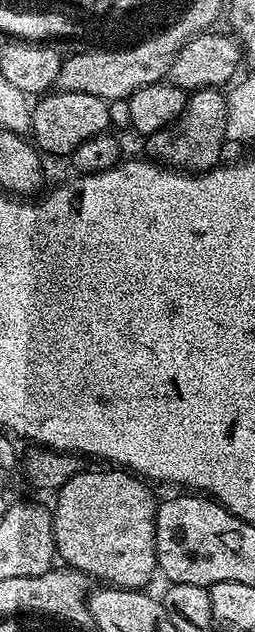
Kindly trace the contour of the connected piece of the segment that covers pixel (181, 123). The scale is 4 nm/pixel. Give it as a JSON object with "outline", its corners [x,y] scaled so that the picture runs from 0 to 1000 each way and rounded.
{"outline":[[[863,139],[761,141],[729,152],[718,176],[675,198],[580,212],[569,236],[604,256],[698,271],[796,274],[871,253],[867,234],[890,229],[890,163]]]}

